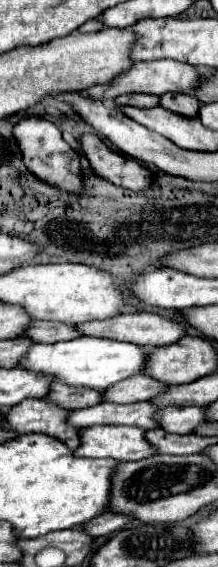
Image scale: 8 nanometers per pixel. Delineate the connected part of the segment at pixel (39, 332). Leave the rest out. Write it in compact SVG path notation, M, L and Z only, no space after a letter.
M31 322L27 326L27 330L23 332L25 338L33 340L33 342L45 342L45 344L53 344L59 340L71 340L81 336L73 326L63 326L63 322Z

